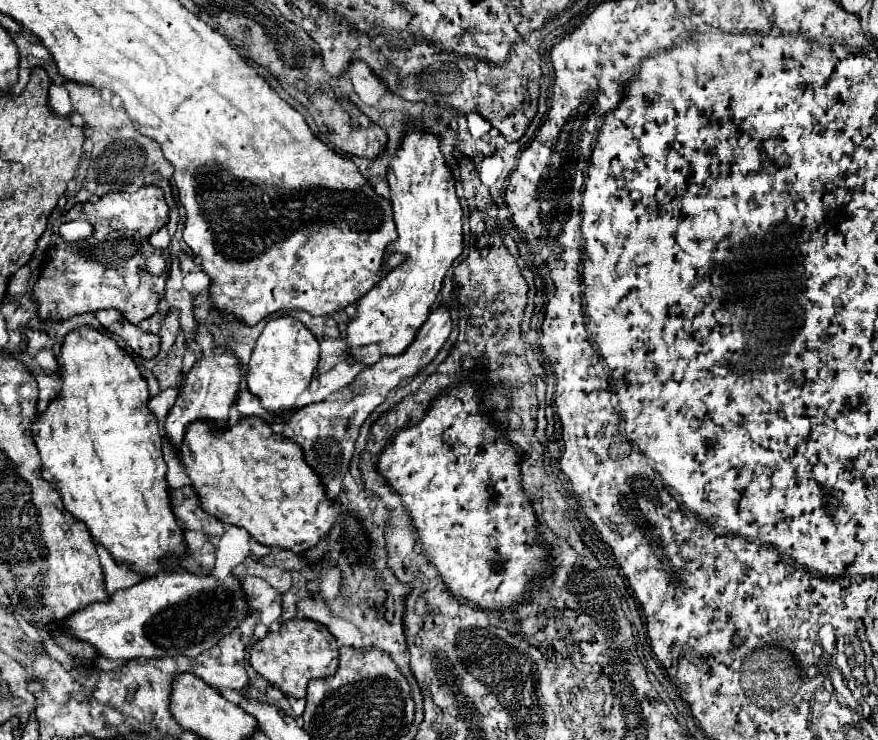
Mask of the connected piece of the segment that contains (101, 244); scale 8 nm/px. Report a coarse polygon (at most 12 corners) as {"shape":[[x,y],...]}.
{"shape":[[163,191],[109,193],[69,213],[93,235],[49,245],[39,317],[81,313],[139,357],[159,337],[167,271],[145,267],[169,219]]}

